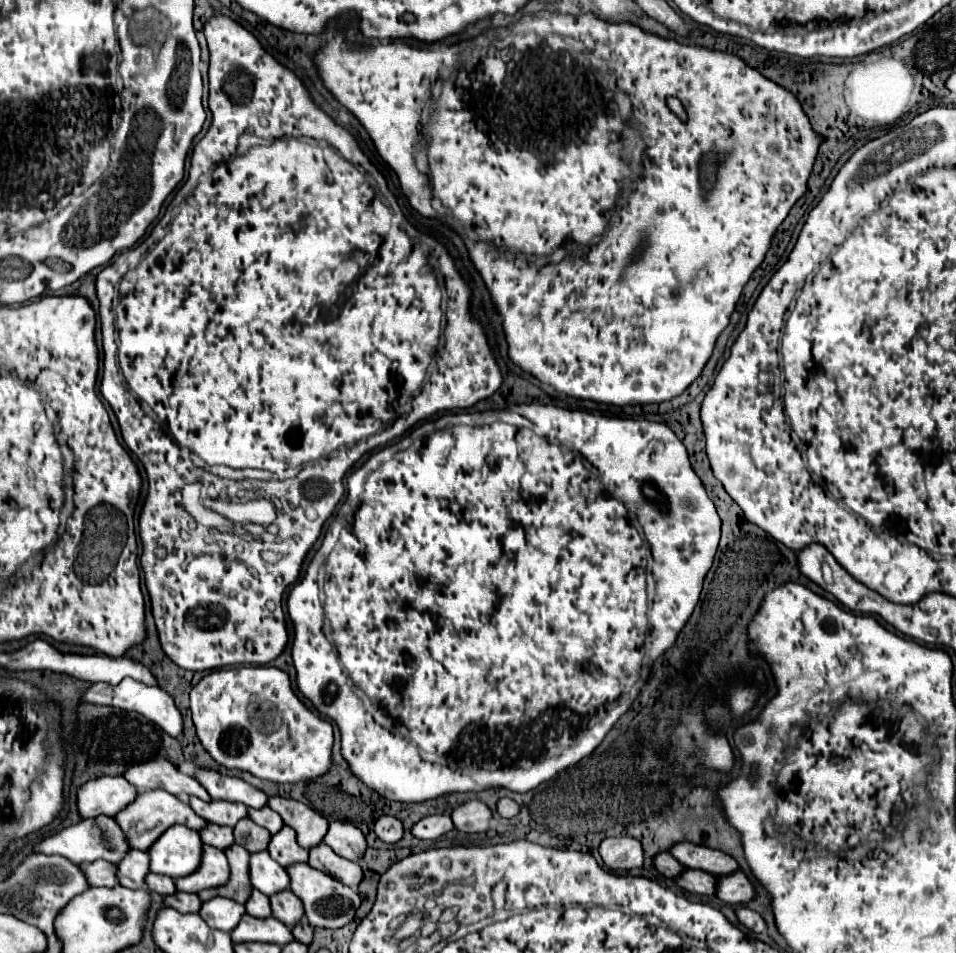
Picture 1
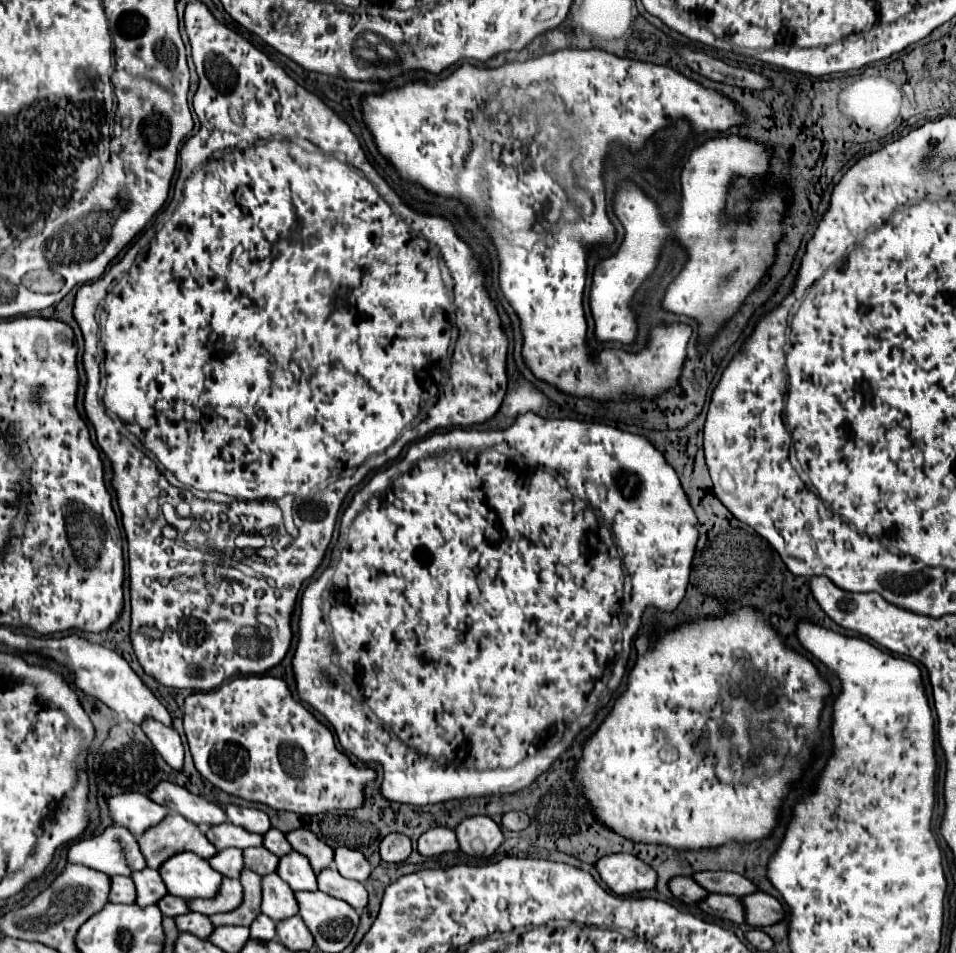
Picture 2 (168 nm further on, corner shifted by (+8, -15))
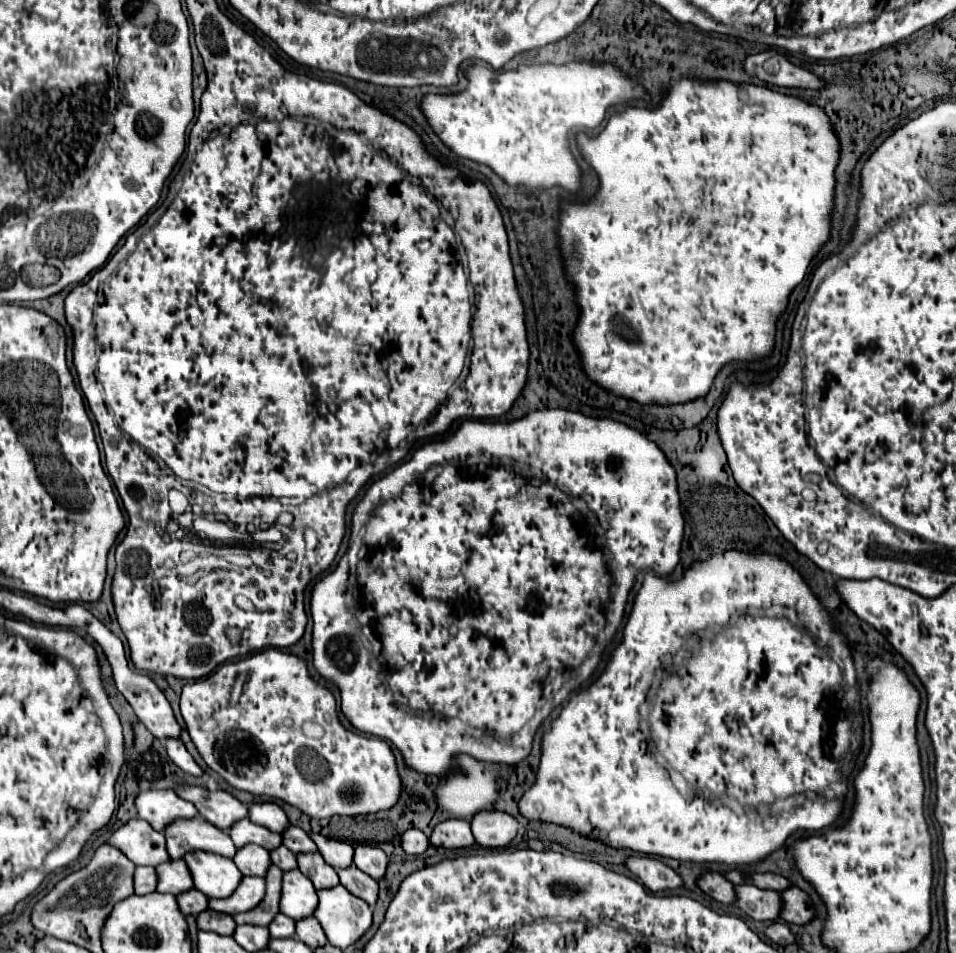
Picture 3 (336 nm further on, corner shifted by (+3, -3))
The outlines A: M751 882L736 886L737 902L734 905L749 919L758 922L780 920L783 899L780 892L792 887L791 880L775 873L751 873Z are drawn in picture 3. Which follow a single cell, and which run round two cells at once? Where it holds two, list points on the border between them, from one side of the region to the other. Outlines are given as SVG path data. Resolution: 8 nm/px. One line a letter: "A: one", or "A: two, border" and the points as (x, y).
A: two, border (750, 883), (760, 888), (779, 892)

